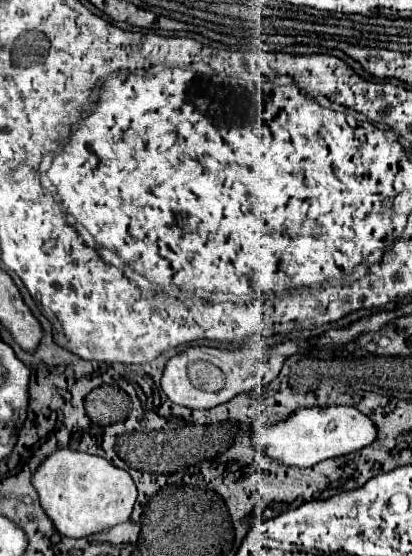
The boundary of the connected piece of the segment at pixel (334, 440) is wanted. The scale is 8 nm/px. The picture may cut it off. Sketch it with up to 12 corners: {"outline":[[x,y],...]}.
{"outline":[[353,405],[253,421],[257,453],[307,469],[377,437]]}

